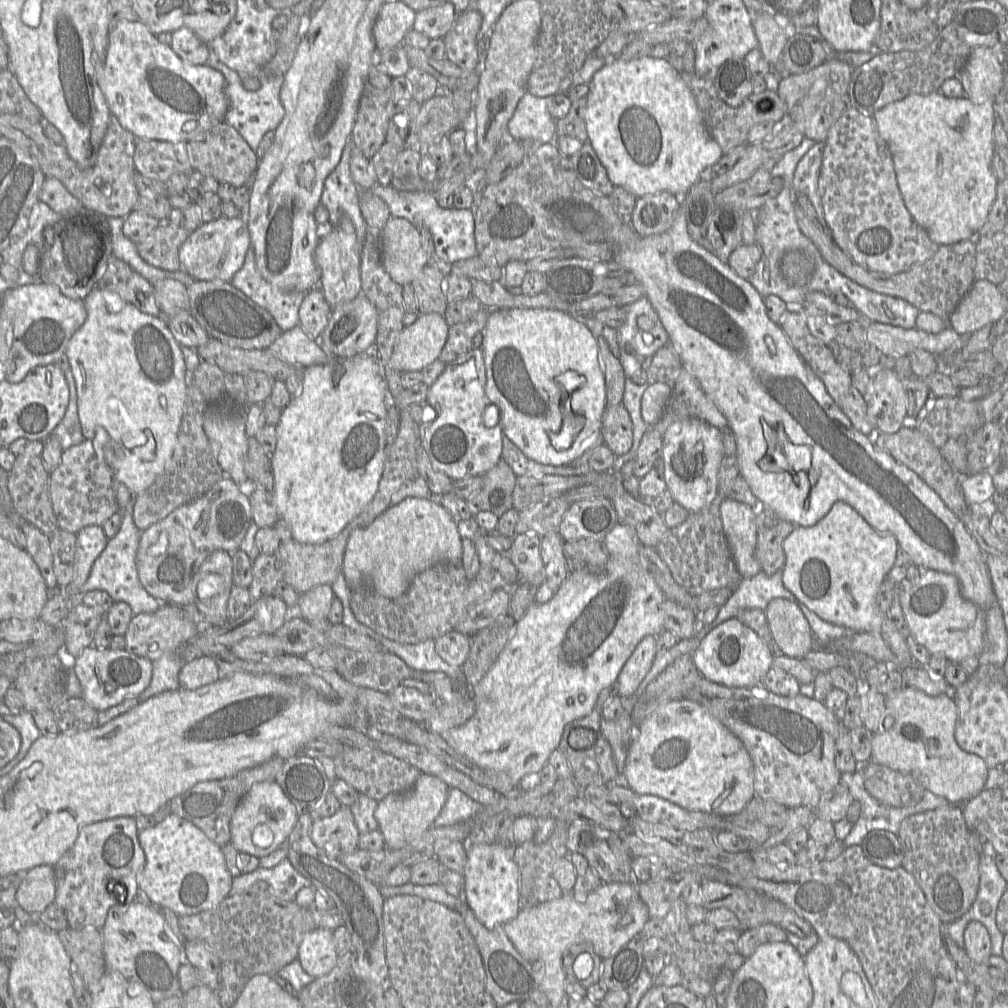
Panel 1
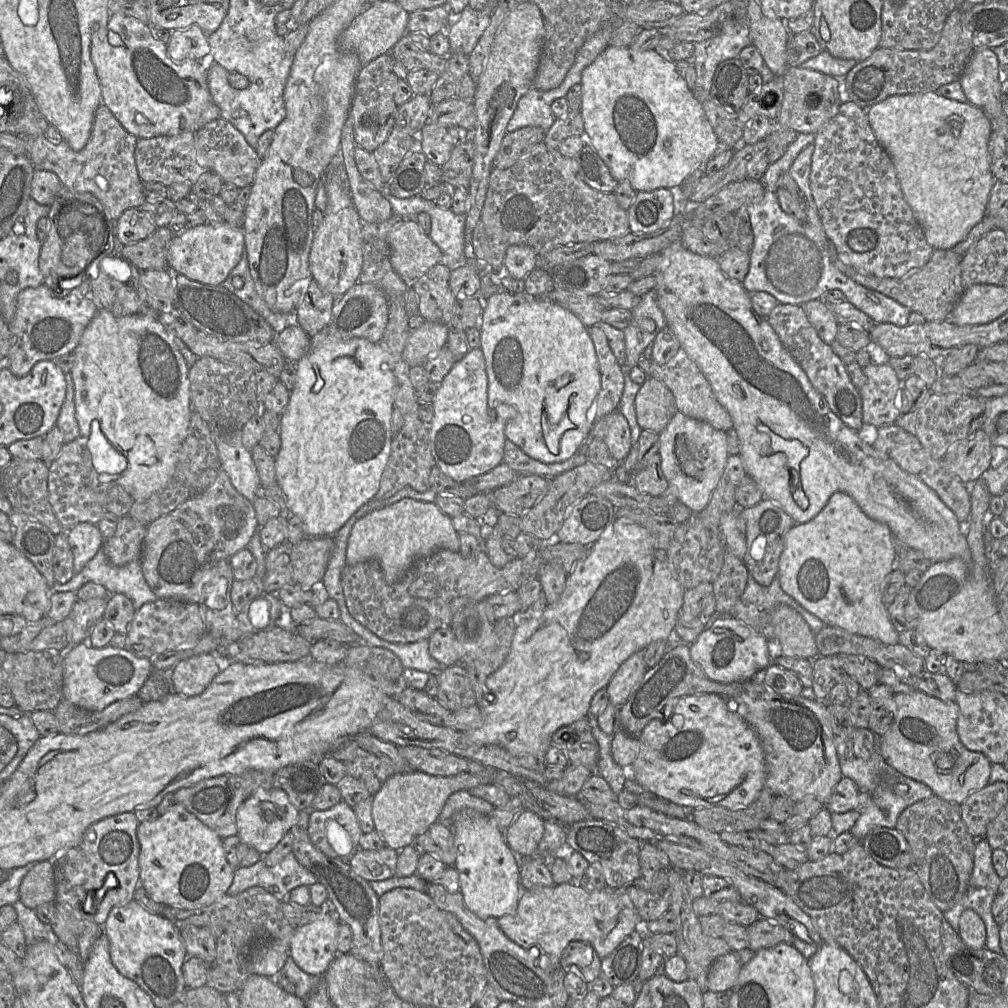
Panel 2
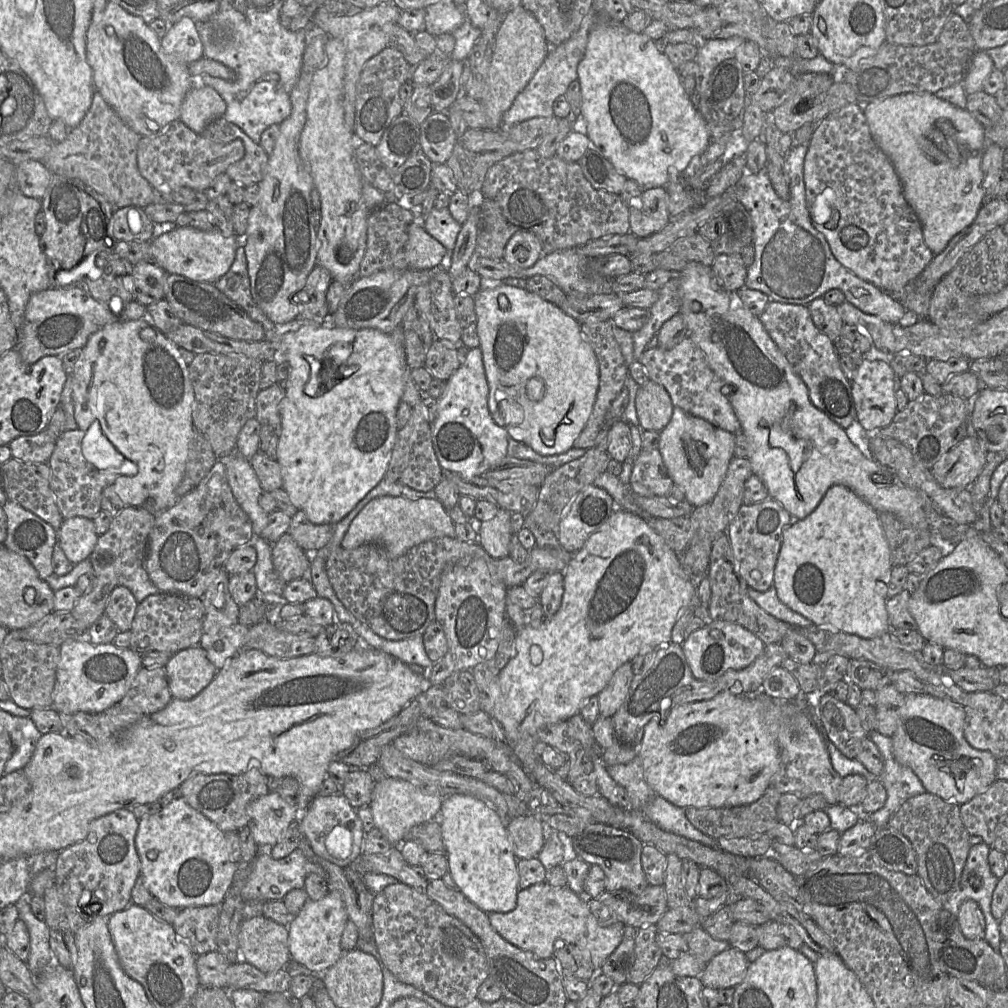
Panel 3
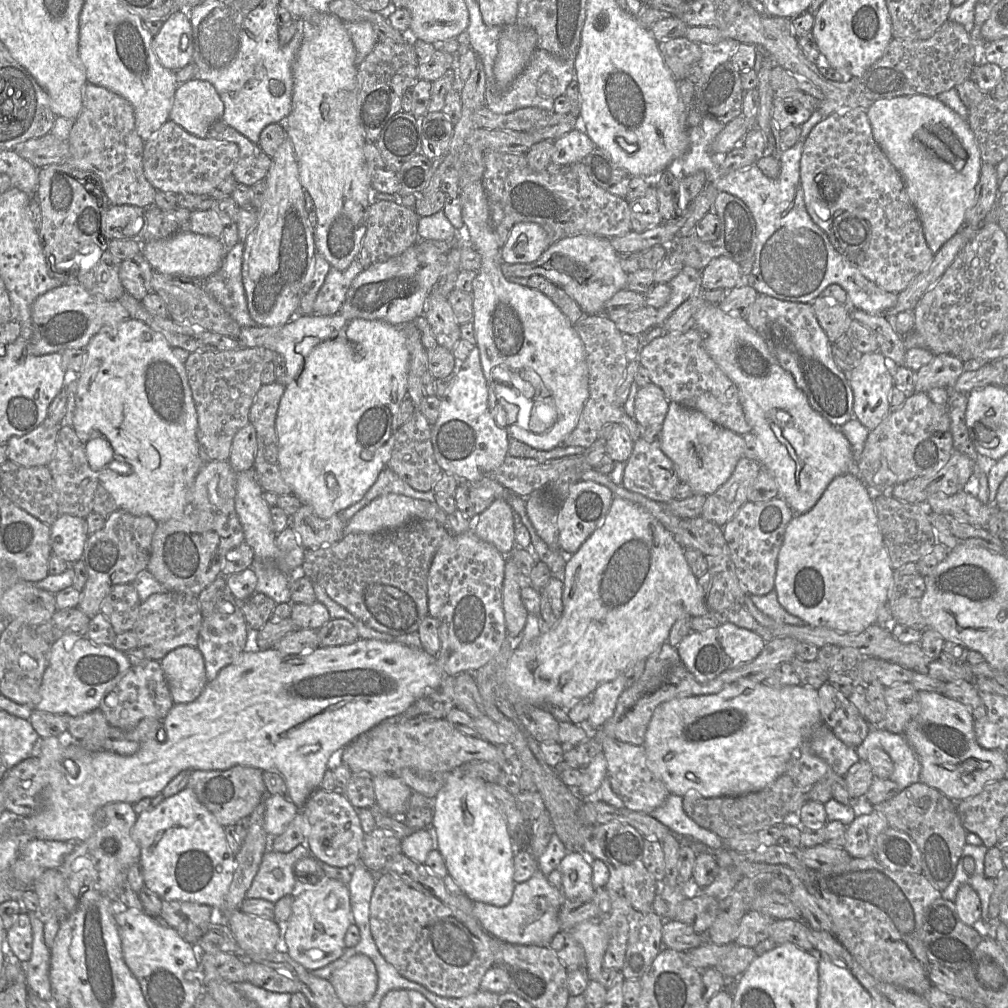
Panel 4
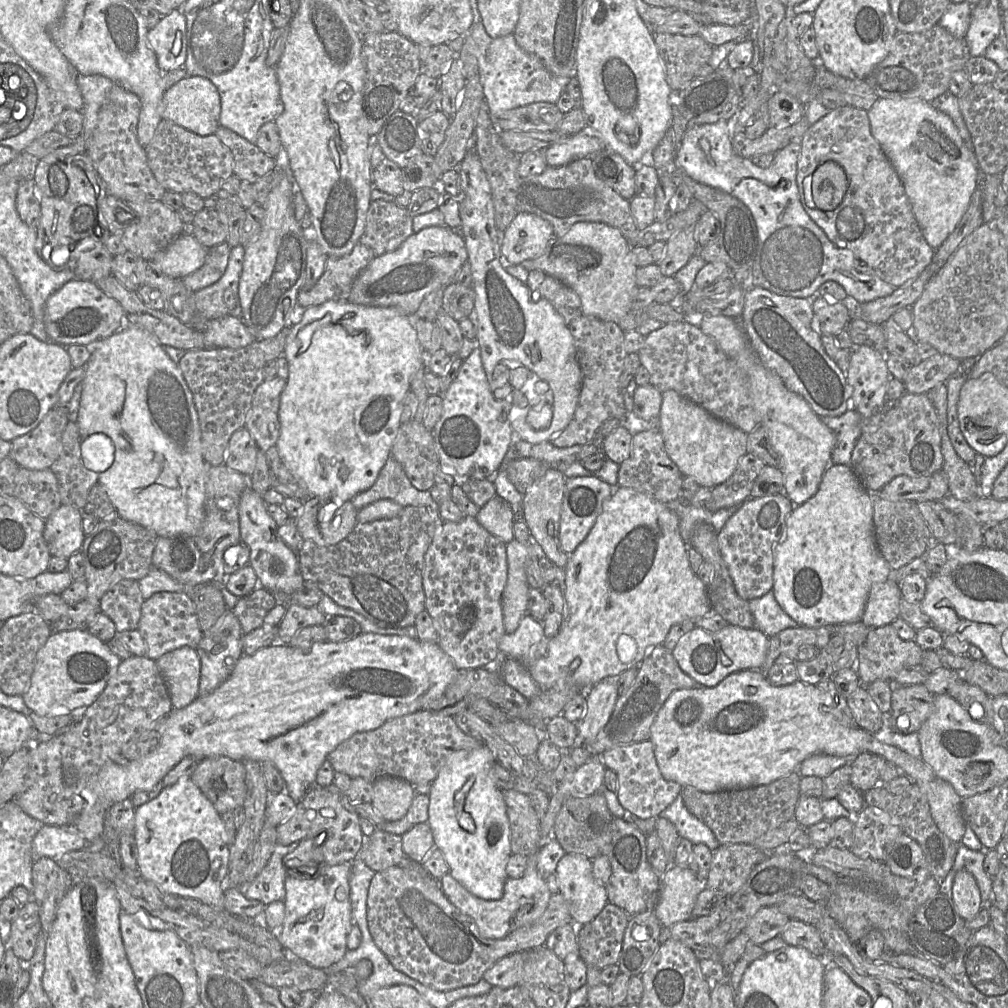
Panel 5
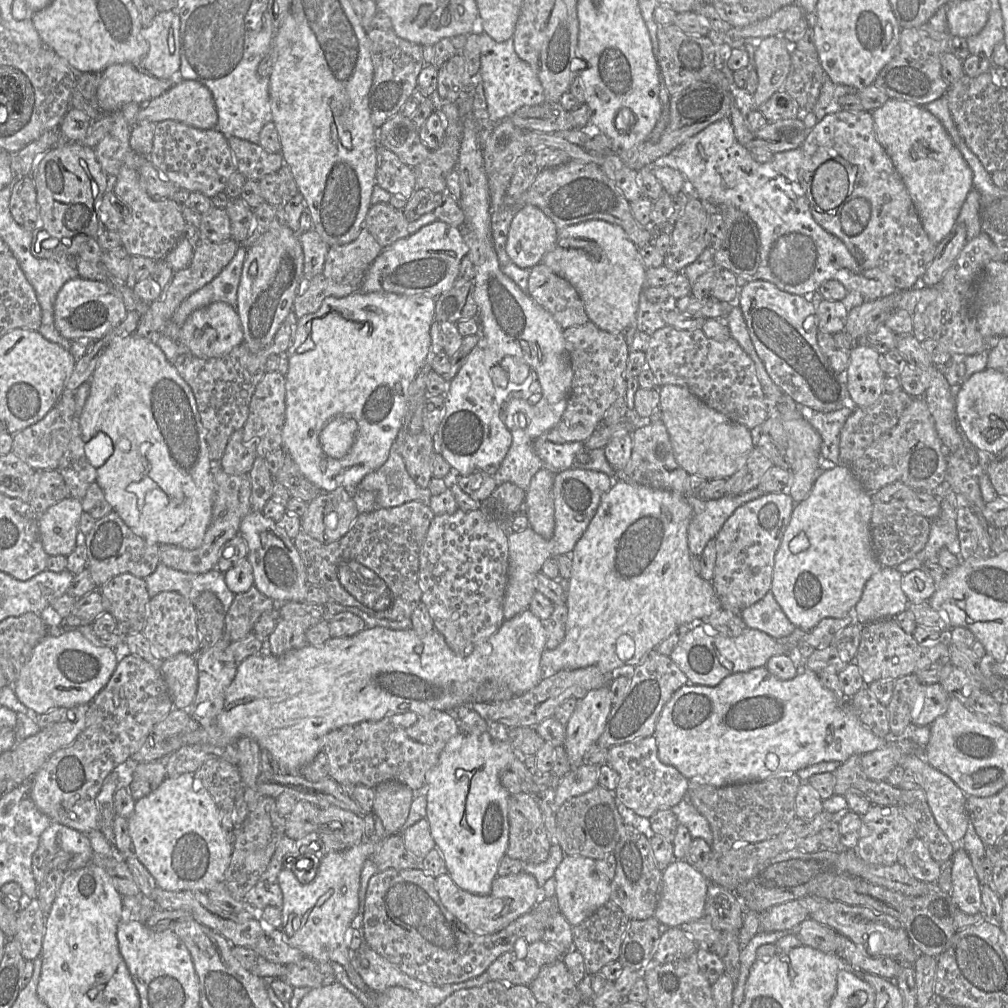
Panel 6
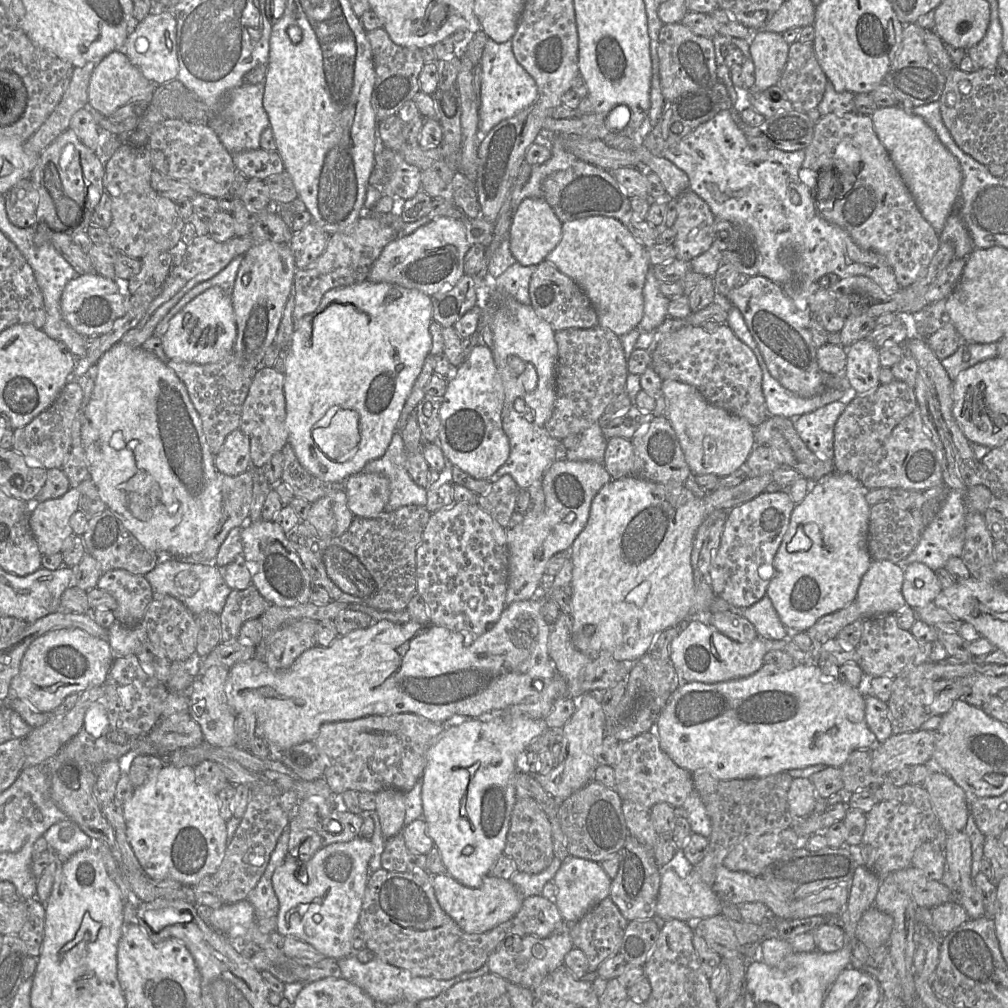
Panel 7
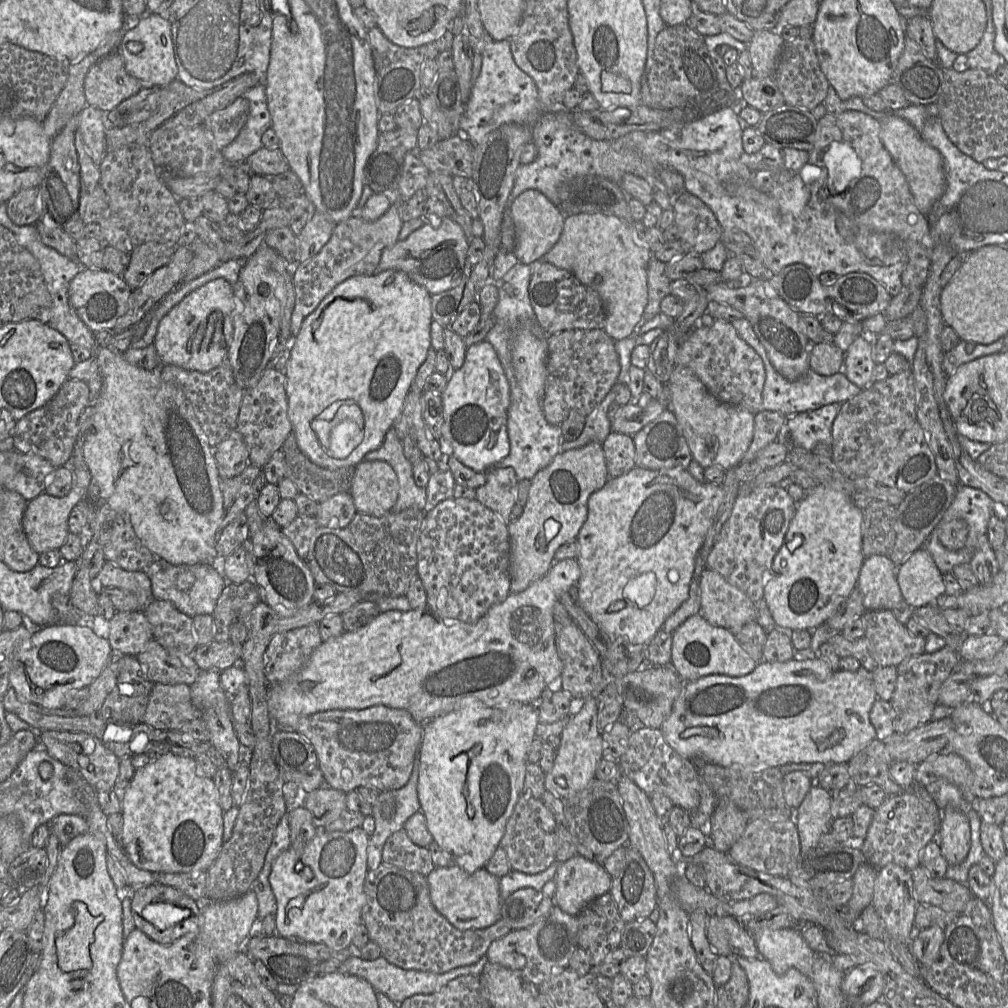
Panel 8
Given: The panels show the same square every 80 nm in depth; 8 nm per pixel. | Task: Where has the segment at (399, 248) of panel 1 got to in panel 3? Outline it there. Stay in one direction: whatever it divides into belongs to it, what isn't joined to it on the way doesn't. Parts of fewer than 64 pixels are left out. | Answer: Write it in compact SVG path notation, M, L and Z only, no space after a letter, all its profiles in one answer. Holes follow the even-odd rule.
M414 221L409 225L404 251L408 268L414 270L436 268L448 253L441 243L425 231L420 221Z

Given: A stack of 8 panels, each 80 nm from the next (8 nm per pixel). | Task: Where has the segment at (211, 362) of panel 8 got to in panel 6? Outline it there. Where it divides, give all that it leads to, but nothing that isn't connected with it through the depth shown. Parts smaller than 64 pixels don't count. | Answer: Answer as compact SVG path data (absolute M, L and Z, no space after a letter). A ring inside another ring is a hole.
M214 302L195 310L182 324L178 343L199 358L220 357L243 343L239 316L226 302Z

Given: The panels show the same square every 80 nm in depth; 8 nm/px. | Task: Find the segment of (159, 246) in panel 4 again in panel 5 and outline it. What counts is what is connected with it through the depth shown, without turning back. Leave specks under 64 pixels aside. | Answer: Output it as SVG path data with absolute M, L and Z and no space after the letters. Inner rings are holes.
M180 234L151 261L166 275L182 279L204 264L207 250L193 235Z

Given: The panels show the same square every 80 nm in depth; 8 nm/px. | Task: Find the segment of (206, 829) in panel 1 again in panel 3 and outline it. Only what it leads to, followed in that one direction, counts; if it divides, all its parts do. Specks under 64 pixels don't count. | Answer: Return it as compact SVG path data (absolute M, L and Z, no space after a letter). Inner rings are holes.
M250 769L239 775L197 774L188 778L180 786L181 797L195 810L212 821L221 831L238 832L247 826L247 808L255 799L269 793L268 776L258 769Z

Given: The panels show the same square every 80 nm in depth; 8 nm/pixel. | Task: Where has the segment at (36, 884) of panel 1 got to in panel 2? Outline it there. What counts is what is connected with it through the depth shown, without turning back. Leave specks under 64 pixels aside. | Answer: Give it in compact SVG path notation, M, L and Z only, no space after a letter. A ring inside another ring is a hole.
M53 860L41 861L27 873L19 890L20 901L32 910L44 903L55 903Z

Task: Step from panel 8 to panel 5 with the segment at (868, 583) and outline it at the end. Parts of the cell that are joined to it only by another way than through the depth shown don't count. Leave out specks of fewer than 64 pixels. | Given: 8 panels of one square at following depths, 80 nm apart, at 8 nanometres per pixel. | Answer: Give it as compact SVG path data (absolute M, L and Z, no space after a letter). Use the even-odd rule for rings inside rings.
M890 577L875 583L868 594L861 622L870 628L891 624L900 615L900 582Z

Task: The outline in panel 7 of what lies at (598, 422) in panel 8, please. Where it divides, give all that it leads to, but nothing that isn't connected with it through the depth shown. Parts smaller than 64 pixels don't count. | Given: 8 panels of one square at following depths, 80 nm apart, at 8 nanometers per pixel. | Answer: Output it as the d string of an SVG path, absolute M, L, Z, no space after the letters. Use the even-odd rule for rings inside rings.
M596 422L581 434L581 440L576 448L566 451L565 458L604 464L607 441L602 433L602 428Z

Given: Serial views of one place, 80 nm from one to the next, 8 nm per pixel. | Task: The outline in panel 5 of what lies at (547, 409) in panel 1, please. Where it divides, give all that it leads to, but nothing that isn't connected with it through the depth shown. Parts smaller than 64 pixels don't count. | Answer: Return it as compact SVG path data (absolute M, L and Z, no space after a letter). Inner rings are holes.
M475 133L470 139L470 149L467 151L464 159L458 167L460 175L460 193L459 193L459 213L462 221L460 230L458 230L464 238L466 249L468 252L468 262L472 271L473 283L472 287L475 292L473 323L476 329L476 339L480 349L482 365L486 373L486 377L490 386L490 390L494 397L498 399L502 405L503 412L511 419L514 439L519 438L532 444L541 442L550 442L552 437L561 433L572 420L577 403L579 400L581 389L581 369L576 358L574 338L566 324L564 318L555 309L552 303L546 298L541 297L539 292L532 292L525 284L512 277L506 272L500 263L500 244L497 237L497 227L494 220L494 206L491 195L491 187L488 182L486 173L482 168L480 158L475 151ZM502 360L514 360L506 366L511 368L527 367L535 372L539 378L550 387L554 395L552 404L553 416L550 425L543 430L532 428L527 421L527 416L531 410L531 403L527 401L527 397L519 391L518 388L510 385L508 382L502 388L495 387L493 371Z

